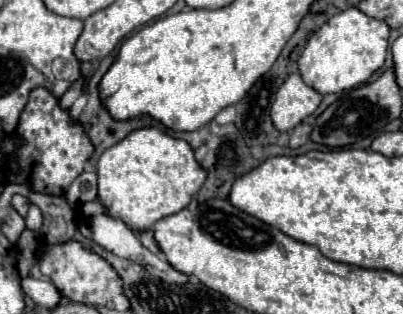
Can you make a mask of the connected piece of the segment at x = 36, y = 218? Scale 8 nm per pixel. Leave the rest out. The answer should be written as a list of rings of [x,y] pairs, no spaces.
[[[32,206],[32,208],[28,210],[26,228],[32,230],[32,232],[40,232],[40,228],[42,228],[42,212],[40,212],[40,208],[34,208],[34,206]]]

